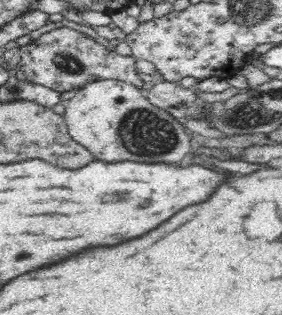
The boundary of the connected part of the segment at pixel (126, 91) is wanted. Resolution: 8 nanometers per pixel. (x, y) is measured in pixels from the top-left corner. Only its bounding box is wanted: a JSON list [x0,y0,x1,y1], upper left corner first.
[63,80,191,163]

